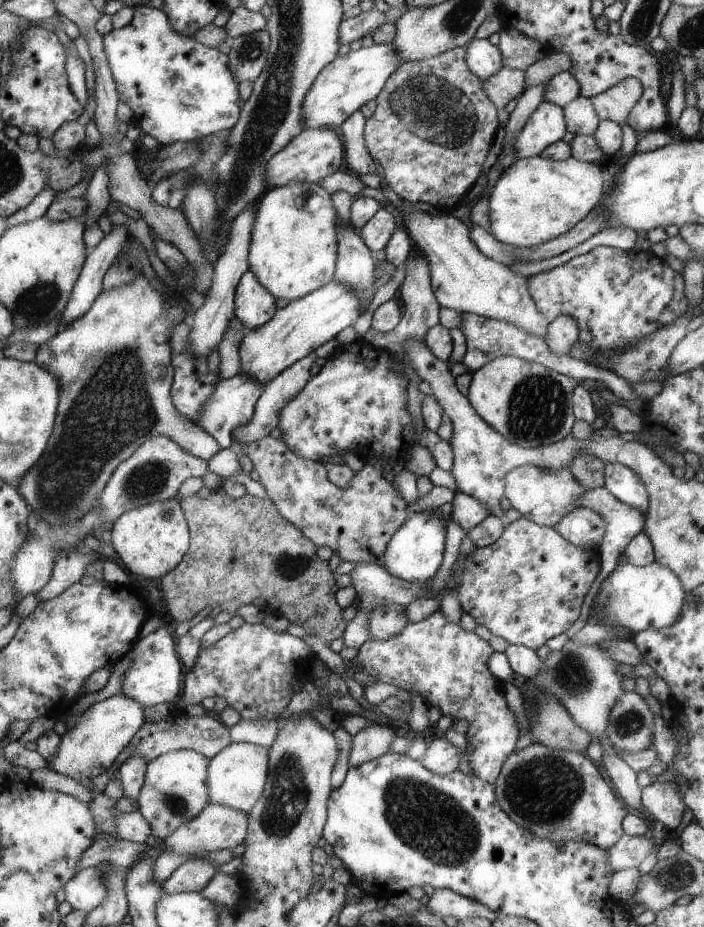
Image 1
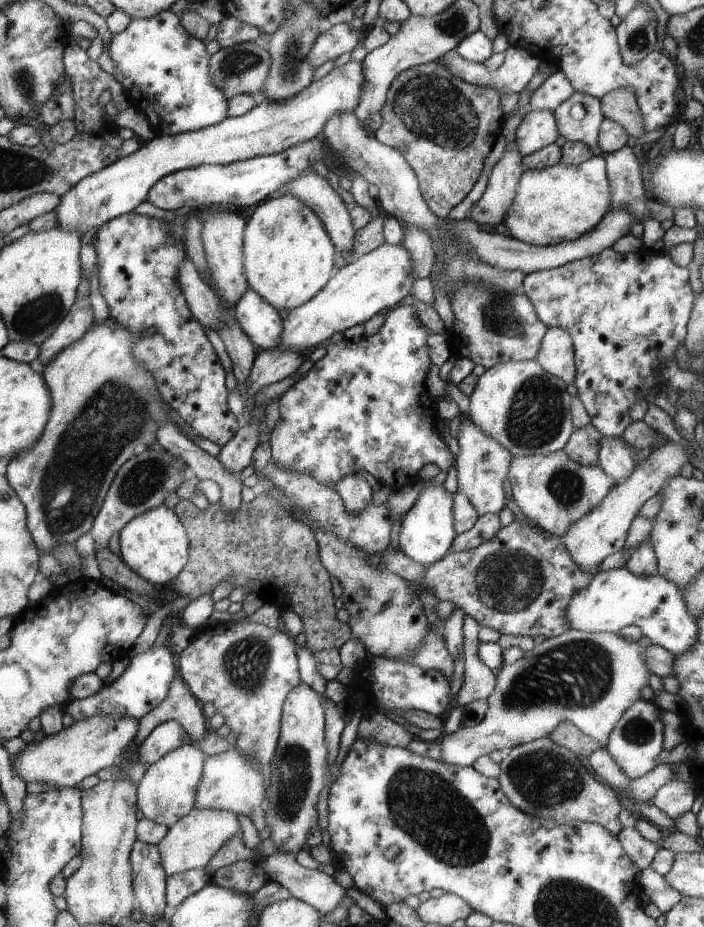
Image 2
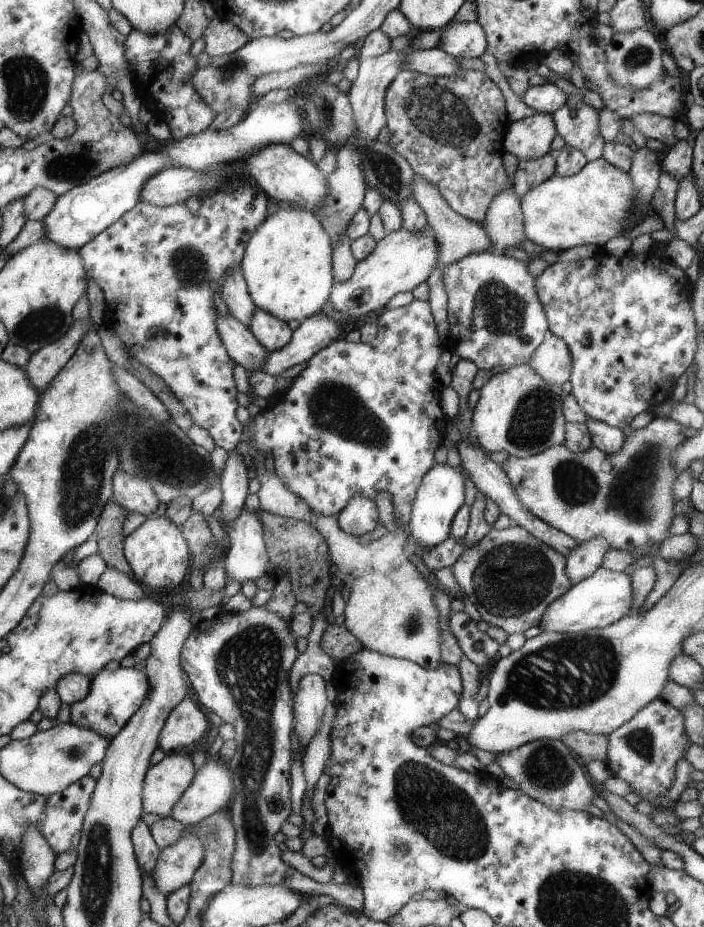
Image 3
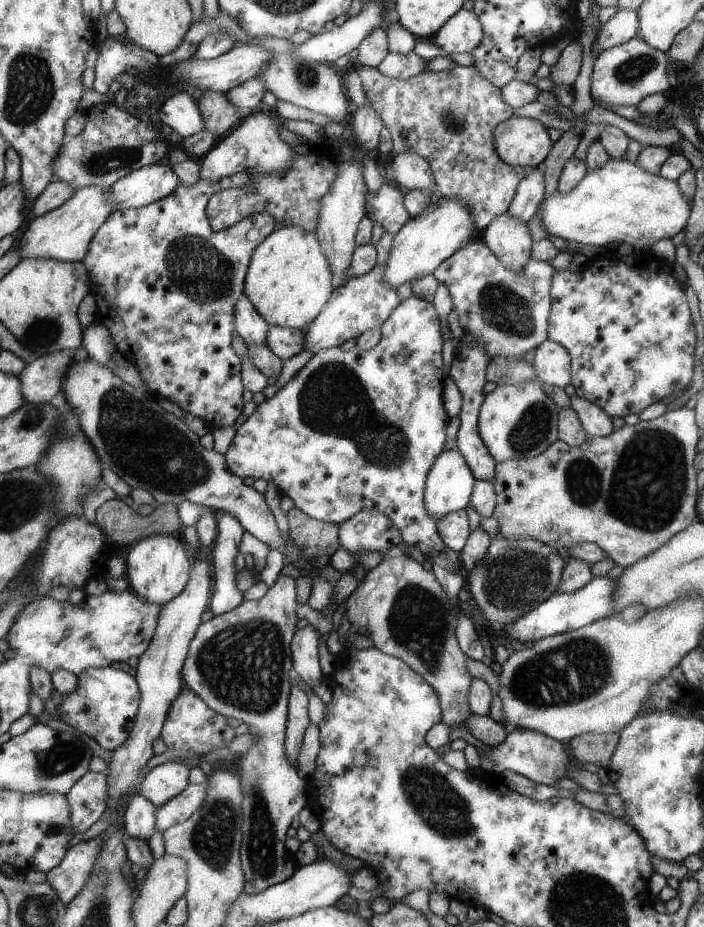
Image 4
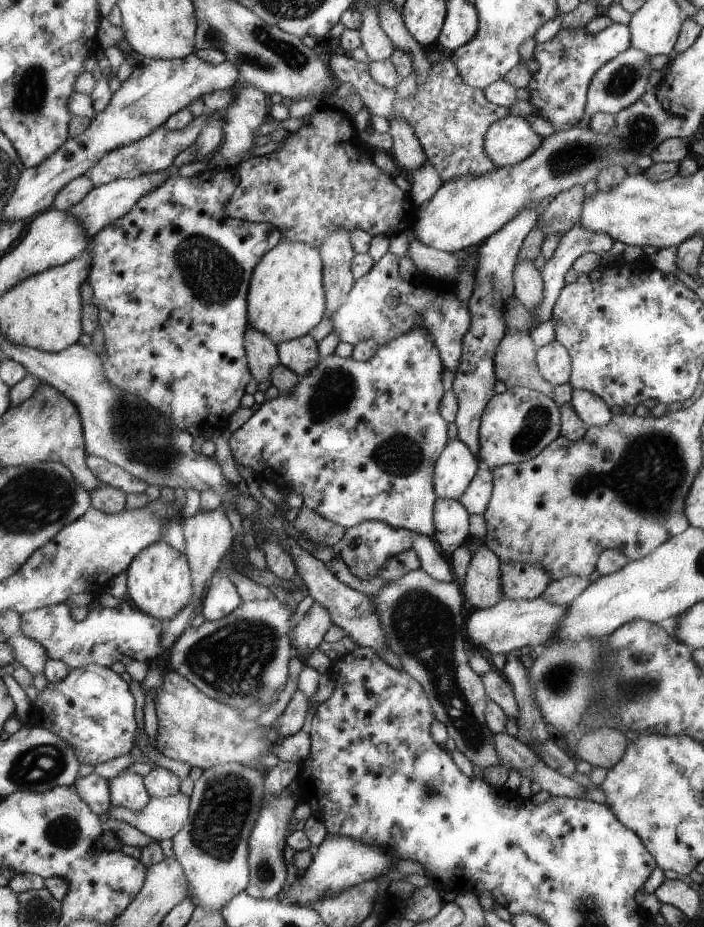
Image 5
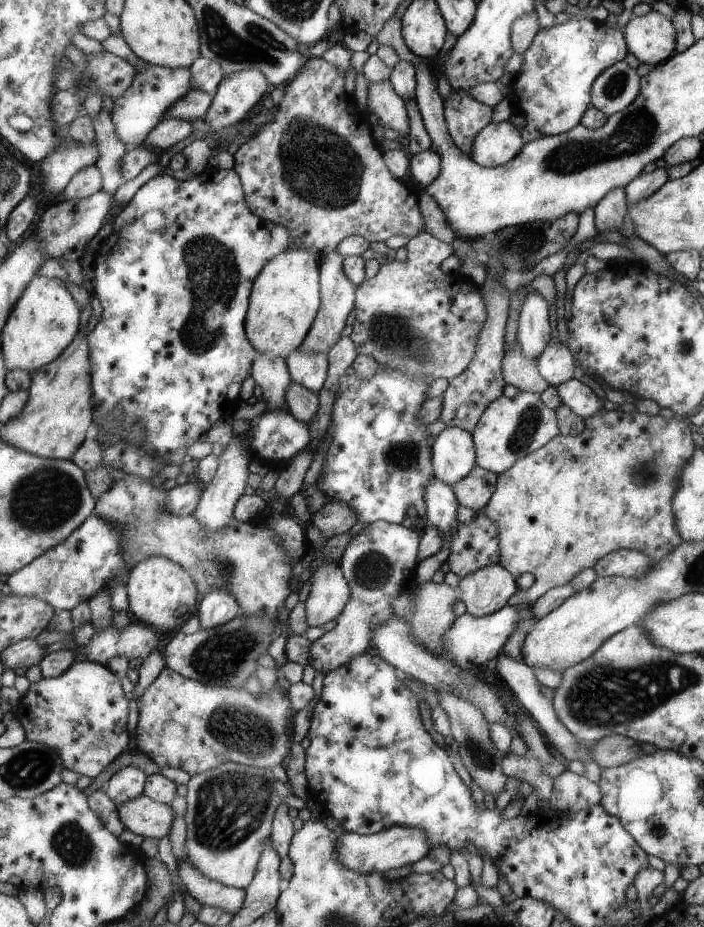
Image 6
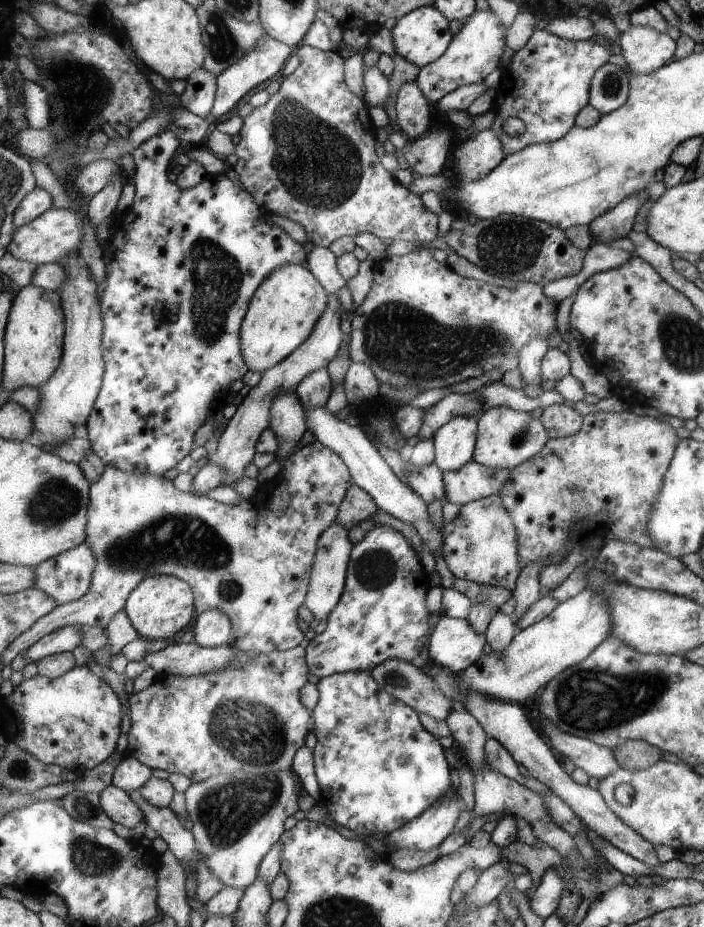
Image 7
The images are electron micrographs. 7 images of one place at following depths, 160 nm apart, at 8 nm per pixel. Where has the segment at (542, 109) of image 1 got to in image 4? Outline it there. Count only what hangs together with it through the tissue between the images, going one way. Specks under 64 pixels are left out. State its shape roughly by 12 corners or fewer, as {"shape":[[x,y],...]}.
{"shape":[[513,116],[495,130],[512,166],[540,166],[552,149],[537,120]]}

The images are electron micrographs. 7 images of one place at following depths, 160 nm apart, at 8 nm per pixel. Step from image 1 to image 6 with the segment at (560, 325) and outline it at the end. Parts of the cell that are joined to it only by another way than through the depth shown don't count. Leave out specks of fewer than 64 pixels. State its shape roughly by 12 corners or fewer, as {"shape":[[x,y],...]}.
{"shape":[[562,343],[536,358],[539,374],[553,387],[577,375]]}

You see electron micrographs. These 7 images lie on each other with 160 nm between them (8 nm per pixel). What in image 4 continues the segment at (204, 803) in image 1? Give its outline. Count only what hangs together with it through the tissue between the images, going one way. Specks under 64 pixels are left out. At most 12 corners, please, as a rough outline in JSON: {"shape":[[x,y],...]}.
{"shape":[[176,761],[156,766],[140,794],[159,810],[189,787],[191,769]]}

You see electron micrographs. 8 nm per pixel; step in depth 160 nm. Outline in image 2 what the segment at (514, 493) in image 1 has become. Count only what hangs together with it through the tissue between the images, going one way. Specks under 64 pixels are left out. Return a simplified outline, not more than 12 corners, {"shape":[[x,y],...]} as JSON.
{"shape":[[561,450],[515,457],[521,514],[561,537],[615,485]]}

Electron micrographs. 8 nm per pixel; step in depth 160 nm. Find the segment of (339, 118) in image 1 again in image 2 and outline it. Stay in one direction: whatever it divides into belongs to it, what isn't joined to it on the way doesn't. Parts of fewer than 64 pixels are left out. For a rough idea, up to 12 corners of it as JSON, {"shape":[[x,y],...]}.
{"shape":[[363,61],[285,102],[175,136],[73,186],[58,226],[83,236],[169,174],[270,156],[355,114]]}

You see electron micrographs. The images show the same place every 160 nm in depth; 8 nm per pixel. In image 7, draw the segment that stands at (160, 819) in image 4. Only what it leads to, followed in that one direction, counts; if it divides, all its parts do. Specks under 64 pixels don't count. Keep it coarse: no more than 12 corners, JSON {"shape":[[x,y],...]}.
{"shape":[[111,782],[100,793],[105,812],[135,828],[143,809],[125,789]]}

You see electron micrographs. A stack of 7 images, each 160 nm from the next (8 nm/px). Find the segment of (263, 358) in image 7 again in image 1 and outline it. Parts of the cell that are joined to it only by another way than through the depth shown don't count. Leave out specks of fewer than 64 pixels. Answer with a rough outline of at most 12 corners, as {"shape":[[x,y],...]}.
{"shape":[[321,184],[261,197],[250,264],[297,301],[336,276],[339,217]]}

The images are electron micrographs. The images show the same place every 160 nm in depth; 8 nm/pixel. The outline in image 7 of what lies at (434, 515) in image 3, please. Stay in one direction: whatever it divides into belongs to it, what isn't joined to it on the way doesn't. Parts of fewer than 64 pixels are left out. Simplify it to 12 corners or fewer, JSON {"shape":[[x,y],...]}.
{"shape":[[478,415],[454,416],[435,433],[443,471],[474,459]]}

